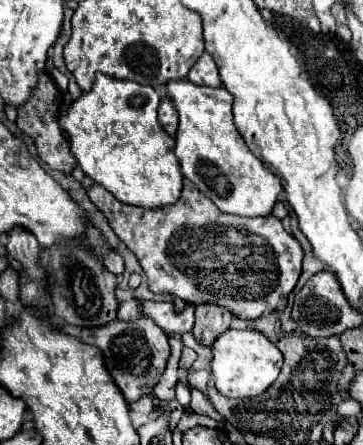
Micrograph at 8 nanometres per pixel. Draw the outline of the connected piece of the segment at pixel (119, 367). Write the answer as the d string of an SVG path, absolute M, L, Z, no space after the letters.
M145 316L139 318L137 322L113 320L113 324L105 324L101 328L77 328L71 324L63 324L63 326L59 326L59 330L69 336L75 336L81 342L101 348L105 366L129 404L139 400L143 394L153 392L153 386L157 384L159 376L163 374L167 358L171 354L169 336L151 318L145 318Z

